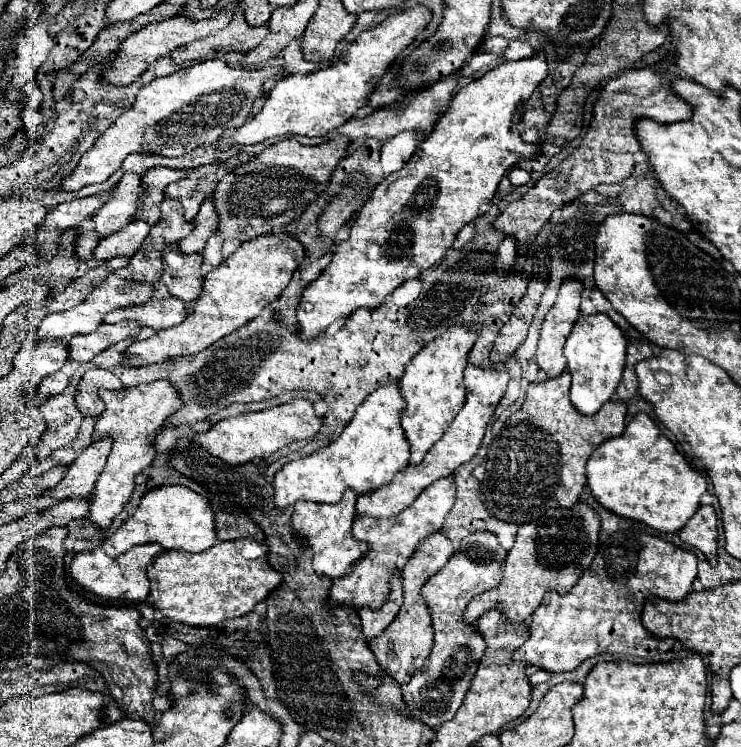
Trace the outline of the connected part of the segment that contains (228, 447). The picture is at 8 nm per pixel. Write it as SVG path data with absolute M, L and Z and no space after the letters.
M295 398L289 404L267 408L261 412L251 412L251 414L241 414L233 418L225 418L211 426L207 432L197 434L193 444L207 450L209 454L217 456L219 460L231 464L231 466L241 466L247 462L257 462L261 458L269 458L273 452L277 452L283 446L289 446L293 442L313 438L321 428L321 418L315 416L313 404L303 398Z

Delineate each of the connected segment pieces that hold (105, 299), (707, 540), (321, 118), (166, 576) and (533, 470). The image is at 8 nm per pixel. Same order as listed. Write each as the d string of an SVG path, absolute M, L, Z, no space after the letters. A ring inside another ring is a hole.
M109 274L107 280L103 280L89 296L85 302L81 302L79 306L71 308L71 310L63 310L63 312L55 312L43 318L37 336L39 340L63 340L67 342L69 338L77 336L77 334L89 334L95 332L97 326L103 322L103 316L119 310L119 308L127 308L127 306L137 306L137 304L145 304L151 300L151 296L155 294L155 286L143 286L139 282L127 282L125 278L119 278L115 274Z
M701 506L699 512L679 530L679 538L689 544L699 548L711 566L717 564L717 514L713 506Z
M423 6L393 14L375 28L361 32L357 40L349 42L343 48L337 66L329 66L311 74L291 74L281 78L265 96L265 104L255 116L251 116L235 132L225 134L217 140L217 150L223 152L233 146L251 146L267 138L283 138L289 134L325 136L329 130L347 122L357 108L367 104L371 90L387 66L391 66L391 62L421 34L429 20L431 12Z
M251 538L219 542L205 552L199 552L199 554L163 552L147 568L147 576L151 582L151 592L149 592L147 602L155 610L163 612L163 616L167 616L175 622L189 624L189 626L217 626L223 620L245 616L255 608L255 604L265 600L269 596L269 592L275 590L283 580L283 576L269 566L267 552L269 550L265 544L259 544Z
M563 372L557 378L531 384L525 394L525 402L521 410L509 416L501 432L493 438L487 458L485 458L485 482L481 484L481 494L483 494L483 504L487 506L489 514L497 520L521 526L527 522L537 522L545 510L549 508L571 508L575 502L579 502L579 496L585 488L585 464L593 450L619 434L623 434L625 428L625 414L627 408L623 402L607 402L595 418L585 418L571 406L569 400L569 384L571 384L571 374Z

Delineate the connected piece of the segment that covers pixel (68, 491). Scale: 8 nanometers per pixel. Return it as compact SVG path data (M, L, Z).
M103 438L103 442L97 442L95 446L85 448L67 468L65 478L37 500L37 510L47 510L57 502L69 498L87 498L95 488L99 474L103 472L109 450L111 450L111 440L107 438Z

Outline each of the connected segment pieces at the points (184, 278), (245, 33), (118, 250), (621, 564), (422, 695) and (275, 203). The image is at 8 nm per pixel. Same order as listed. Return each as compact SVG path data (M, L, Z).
M183 254L183 264L179 268L165 264L163 282L171 296L187 304L193 302L201 294L201 286L203 286L199 254Z
M237 10L233 14L231 24L219 34L219 40L215 40L215 46L217 48L233 46L235 52L249 52L255 46L259 46L267 34L269 34L267 26L259 26L259 28L247 26L247 22L243 18L243 10Z
M143 220L129 222L119 232L103 238L93 252L93 258L95 260L109 260L109 258L117 258L117 256L131 258L135 254L135 250L139 250L139 246L147 238L147 234L149 234L149 226Z
M627 522L627 528L613 532L613 534L611 534L611 536L609 536L603 544L601 544L599 554L595 556L593 564L585 570L585 574L583 574L583 576L579 578L579 582L571 588L571 592L569 592L569 594L559 596L559 594L551 592L551 594L547 594L547 596L543 598L541 606L539 606L539 608L533 612L533 616L531 616L531 622L529 622L529 638L527 638L527 642L525 642L521 648L517 648L517 650L513 652L513 658L515 658L515 660L519 660L519 662L525 662L525 664L539 666L541 670L545 670L545 672L549 672L549 674L555 674L555 672L571 672L571 670L575 670L575 668L577 668L583 660L593 658L593 656L597 656L597 654L605 654L605 652L607 652L607 654L633 654L633 656L645 656L645 658L660 661L663 657L662 654L670 651L671 649L649 650L649 648L655 648L655 646L641 648L641 644L639 644L639 642L649 642L649 644L655 644L655 636L653 636L653 634L649 634L649 632L643 628L643 624L641 624L641 608L643 608L643 602L645 602L649 596L663 598L663 600L669 600L669 602L683 602L683 600L687 598L687 594L691 592L691 584L693 584L693 580L695 580L695 578L697 578L697 556L695 556L691 550L677 548L677 546L673 546L673 544L669 544L669 542L665 542L665 540L657 538L657 536L647 534L645 530L641 530L641 528L639 528L639 524L637 524L637 522Z
M485 530L463 538L459 546L463 548L459 548L451 556L449 564L443 570L439 570L439 574L429 578L425 586L421 588L421 598L425 600L431 612L433 632L435 632L433 636L435 644L423 672L427 682L439 680L439 684L403 684L401 686L403 702L409 708L409 716L431 728L439 728L443 722L451 720L469 690L477 664L483 658L485 642L475 630L475 626L467 626L463 622L463 610L475 594L483 594L485 590L491 590L501 582L501 572L503 572L503 564L507 556L497 536Z
M345 136L331 138L317 146L303 146L295 138L289 138L265 148L247 164L225 174L213 194L215 212L219 216L215 236L221 240L249 242L261 234L273 232L273 220L275 230L297 220L305 206L325 190L329 176L345 156L347 146L349 140Z

